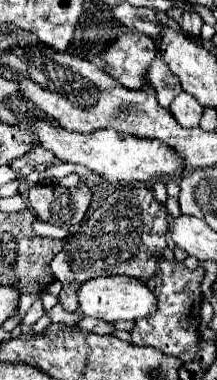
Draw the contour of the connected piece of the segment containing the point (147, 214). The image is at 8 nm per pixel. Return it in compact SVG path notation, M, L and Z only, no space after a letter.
M121 186L111 190L97 208L63 240L63 250L53 258L51 270L55 278L63 284L59 302L69 312L79 312L77 288L93 276L105 274L125 274L149 280L155 276L157 262L151 262L167 242L167 218L159 202L153 200L153 192L145 186Z

